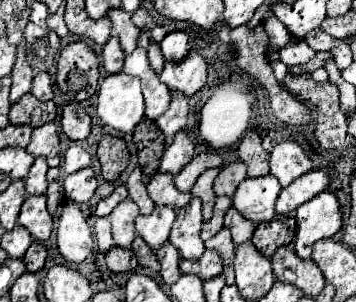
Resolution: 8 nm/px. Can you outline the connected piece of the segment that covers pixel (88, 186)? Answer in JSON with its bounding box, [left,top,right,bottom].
[64,168,96,202]

